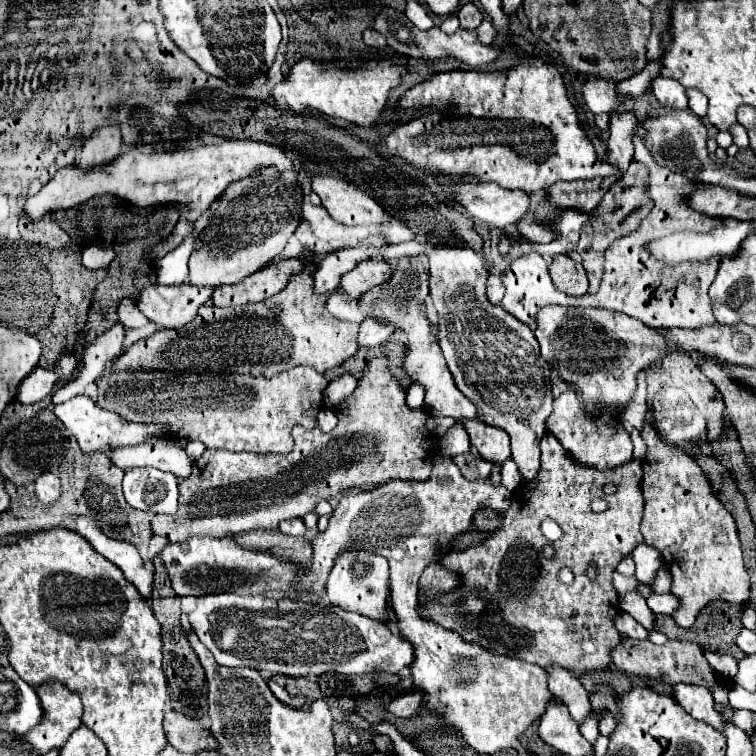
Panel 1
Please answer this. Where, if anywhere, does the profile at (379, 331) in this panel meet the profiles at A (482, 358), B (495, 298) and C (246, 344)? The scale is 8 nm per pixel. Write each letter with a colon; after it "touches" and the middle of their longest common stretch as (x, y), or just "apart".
A: apart
B: apart
C: touches (357, 336)

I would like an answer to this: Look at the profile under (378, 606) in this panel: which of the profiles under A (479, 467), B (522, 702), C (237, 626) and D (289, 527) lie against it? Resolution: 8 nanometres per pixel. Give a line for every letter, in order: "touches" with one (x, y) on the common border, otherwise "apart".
A: apart
B: touches (364, 550)
C: touches (357, 612)
D: apart

